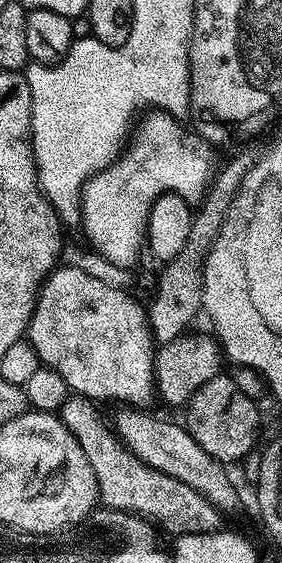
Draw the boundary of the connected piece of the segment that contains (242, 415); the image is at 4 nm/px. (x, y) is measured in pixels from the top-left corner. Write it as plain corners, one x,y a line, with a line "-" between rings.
221,373
202,385
189,397
183,408
183,426
187,427
190,437
210,453
219,463
233,465
243,455
252,451
256,443
258,428
252,423
252,410
258,406
257,400
246,397
232,380
231,374

